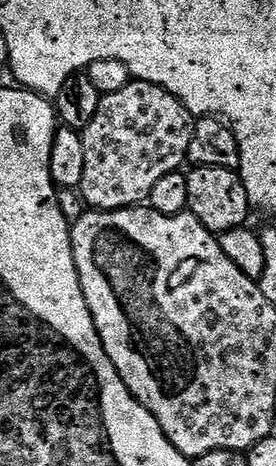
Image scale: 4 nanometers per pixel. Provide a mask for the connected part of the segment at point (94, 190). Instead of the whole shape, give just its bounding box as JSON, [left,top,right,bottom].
[78,79,193,211]

